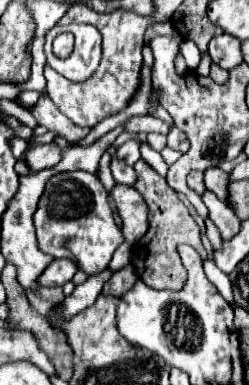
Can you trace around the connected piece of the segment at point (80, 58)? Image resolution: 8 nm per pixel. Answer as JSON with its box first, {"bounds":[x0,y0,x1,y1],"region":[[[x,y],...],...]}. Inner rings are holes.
{"bounds":[46,24,102,81],"region":[[[89,24],[54,25],[46,33],[46,61],[48,65],[72,81],[84,81],[98,68],[102,57],[102,37],[99,31]],[[70,31],[74,35],[74,48],[68,59],[58,59],[52,53],[52,41],[58,33]]]}

